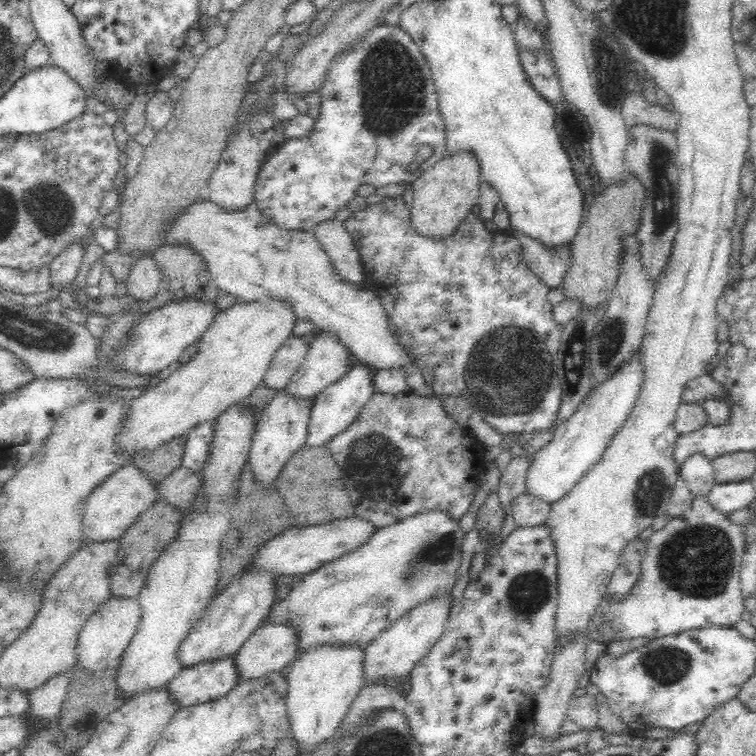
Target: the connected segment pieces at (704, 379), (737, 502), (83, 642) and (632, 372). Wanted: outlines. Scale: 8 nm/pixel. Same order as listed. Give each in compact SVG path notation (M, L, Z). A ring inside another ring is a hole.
M707 372L687 382L683 388L682 398L684 402L688 403L718 399L733 406L733 396L731 396L729 388Z
M749 479L717 483L714 490L710 492L709 500L718 510L731 513L752 506L755 502L755 489Z
M113 597L88 617L79 636L79 664L88 668L103 668L121 660L143 621L144 609L139 598Z
M638 354L631 360L630 365L623 367L623 372L600 385L594 397L584 400L579 409L556 429L552 440L532 459L526 472L525 494L550 504L560 501L596 465L604 452L604 446L608 444L620 423L624 422L624 416L636 400L636 392L640 386L640 365L637 364L637 359Z

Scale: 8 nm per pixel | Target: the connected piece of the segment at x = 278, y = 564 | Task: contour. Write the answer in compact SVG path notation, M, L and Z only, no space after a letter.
M356 514L336 518L329 522L306 527L286 529L279 537L274 537L259 550L254 563L259 566L271 567L282 575L302 576L318 570L321 566L336 562L347 554L354 553L371 540L379 532L380 527L370 519L364 519Z

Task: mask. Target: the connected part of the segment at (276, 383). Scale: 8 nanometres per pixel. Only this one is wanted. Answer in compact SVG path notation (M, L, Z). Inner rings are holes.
M292 335L287 338L287 341L276 351L261 384L272 390L287 388L294 373L306 358L306 350L305 337Z

